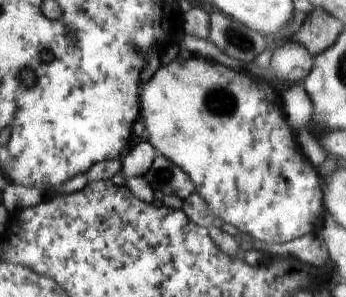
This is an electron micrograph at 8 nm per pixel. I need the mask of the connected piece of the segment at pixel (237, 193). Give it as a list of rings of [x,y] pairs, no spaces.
[[[191,56],[187,60],[180,61],[176,58],[174,61],[166,65],[160,65],[148,83],[144,85],[143,92],[140,93],[140,105],[143,105],[144,126],[148,132],[147,140],[154,147],[156,155],[163,155],[170,161],[184,170],[188,177],[192,179],[197,187],[196,193],[199,193],[207,200],[216,217],[220,217],[226,224],[233,226],[238,234],[253,238],[256,242],[262,242],[266,245],[283,244],[298,237],[307,236],[310,233],[316,233],[324,223],[326,216],[326,206],[323,201],[323,184],[314,169],[314,165],[306,159],[306,156],[300,151],[300,144],[292,139],[292,129],[286,121],[286,117],[278,111],[278,109],[268,109],[268,105],[274,101],[274,91],[270,85],[252,79],[248,73],[242,71],[234,71],[223,64],[212,63],[212,60],[206,61],[202,56]]]

